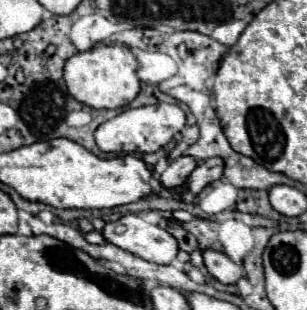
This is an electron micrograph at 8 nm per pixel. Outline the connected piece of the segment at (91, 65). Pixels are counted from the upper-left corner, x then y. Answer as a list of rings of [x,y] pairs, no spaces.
[[[100,45],[92,47],[92,51],[74,53],[64,65],[64,81],[74,99],[94,109],[120,109],[140,93],[136,57],[128,47],[122,45]]]

